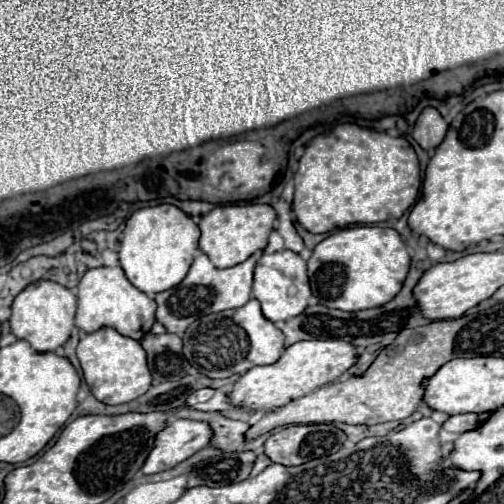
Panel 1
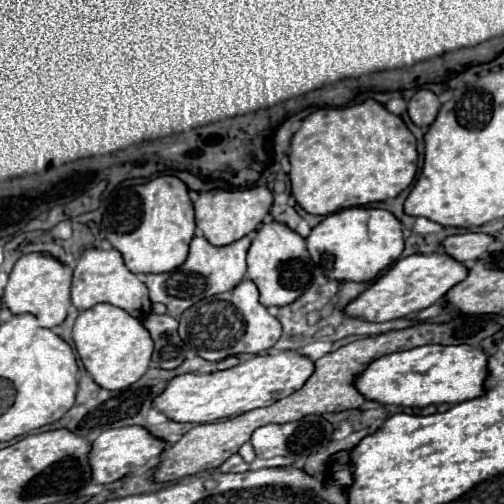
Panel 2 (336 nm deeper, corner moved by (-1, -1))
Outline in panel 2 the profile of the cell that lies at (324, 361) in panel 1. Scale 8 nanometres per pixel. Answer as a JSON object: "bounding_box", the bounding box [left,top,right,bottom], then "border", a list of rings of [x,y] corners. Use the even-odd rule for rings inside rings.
{"bounding_box":[153,351,315,423],"border":[[[279,351],[269,355],[253,355],[233,369],[211,375],[185,373],[169,381],[167,389],[153,401],[155,409],[179,423],[213,423],[233,415],[241,415],[259,407],[267,407],[295,391],[313,375],[315,363],[297,351]]]}

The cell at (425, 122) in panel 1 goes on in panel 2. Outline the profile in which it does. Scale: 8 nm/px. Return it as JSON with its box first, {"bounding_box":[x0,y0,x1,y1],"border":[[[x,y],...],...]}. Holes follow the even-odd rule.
{"bounding_box":[407,89,441,127],"border":[[[421,89],[411,97],[407,113],[417,127],[429,127],[431,121],[435,121],[439,109],[441,109],[441,103],[437,95],[427,89]]]}

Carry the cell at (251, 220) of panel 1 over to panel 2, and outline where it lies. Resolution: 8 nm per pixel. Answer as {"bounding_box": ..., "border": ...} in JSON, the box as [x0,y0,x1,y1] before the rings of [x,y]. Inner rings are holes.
{"bounding_box":[195,187,273,247],"border":[[[253,187],[245,191],[215,189],[209,193],[199,193],[199,199],[195,203],[197,229],[201,229],[203,237],[215,247],[231,245],[241,237],[245,237],[247,233],[255,231],[265,219],[265,215],[269,213],[271,205],[273,205],[273,195],[269,193],[267,187]]]}

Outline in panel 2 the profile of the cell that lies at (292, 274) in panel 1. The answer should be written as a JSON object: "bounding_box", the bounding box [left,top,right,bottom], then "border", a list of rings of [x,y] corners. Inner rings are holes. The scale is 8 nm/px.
{"bounding_box":[245,221,313,307],"border":[[[273,221],[257,231],[257,237],[253,239],[247,253],[245,277],[257,285],[261,293],[259,301],[265,307],[283,307],[299,299],[311,283],[311,271],[313,271],[313,261],[307,253],[305,239],[299,237],[295,231],[291,231],[287,225]]]}

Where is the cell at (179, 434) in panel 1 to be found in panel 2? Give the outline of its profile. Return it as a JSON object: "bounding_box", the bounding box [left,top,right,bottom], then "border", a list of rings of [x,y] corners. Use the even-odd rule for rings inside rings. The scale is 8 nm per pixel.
{"bounding_box":[89,425,167,485],"border":[[[129,425],[123,429],[109,429],[107,433],[101,433],[93,441],[93,449],[89,453],[89,463],[93,467],[93,483],[107,485],[117,479],[123,479],[133,467],[141,467],[149,459],[159,457],[163,453],[163,449],[167,449],[167,441],[151,435],[141,425]]]}

